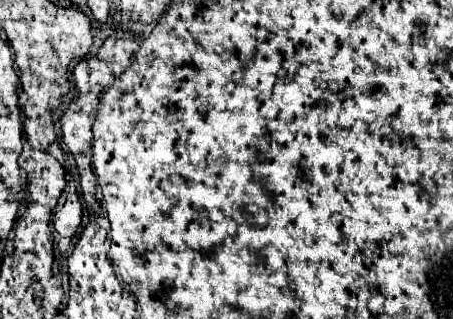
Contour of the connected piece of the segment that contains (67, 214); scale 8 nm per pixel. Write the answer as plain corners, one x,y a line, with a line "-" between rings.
69,185
67,193
67,200
65,200
63,208
53,216
59,248
69,248
82,219
83,208
76,187

